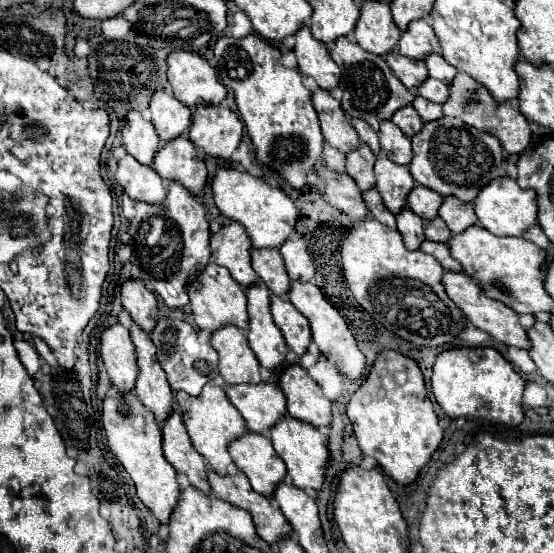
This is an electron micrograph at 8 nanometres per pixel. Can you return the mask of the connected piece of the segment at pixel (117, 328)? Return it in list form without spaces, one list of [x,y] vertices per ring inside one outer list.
[[[116,323],[102,333],[100,341],[102,341],[100,355],[112,385],[120,393],[132,391],[138,375],[138,363],[136,363],[136,349],[130,339],[130,331],[120,323]]]

